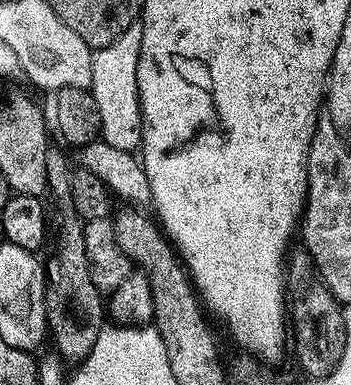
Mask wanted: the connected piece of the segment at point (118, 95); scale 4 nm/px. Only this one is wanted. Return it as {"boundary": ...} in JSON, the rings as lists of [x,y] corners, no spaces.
{"boundary":[[[135,20],[123,35],[107,43],[107,47],[93,50],[91,59],[89,89],[95,99],[95,107],[99,107],[100,140],[111,143],[111,147],[119,147],[119,151],[133,151],[141,144],[141,100],[137,78],[139,47],[143,47],[143,27],[140,20]]]}

